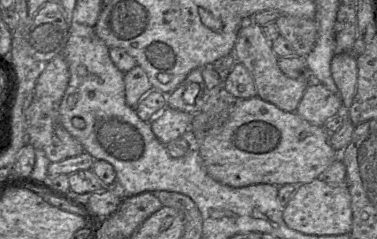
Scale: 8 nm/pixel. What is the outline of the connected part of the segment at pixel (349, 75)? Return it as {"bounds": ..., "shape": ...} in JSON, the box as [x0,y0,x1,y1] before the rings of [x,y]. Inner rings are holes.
{"bounds":[331,52,357,111],"shape":[[[351,52],[336,54],[331,61],[331,74],[339,90],[343,111],[347,111],[353,102],[357,87],[357,55]]]}

